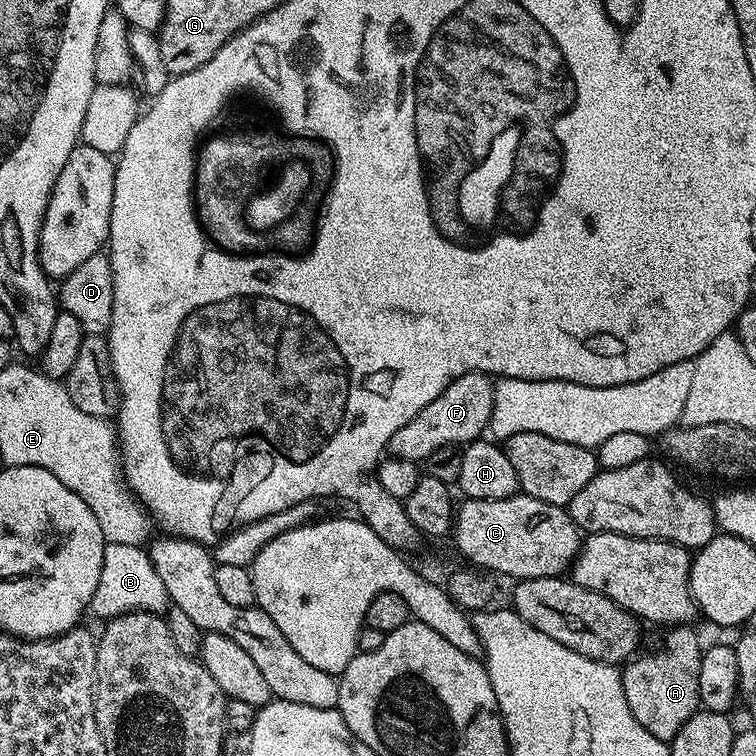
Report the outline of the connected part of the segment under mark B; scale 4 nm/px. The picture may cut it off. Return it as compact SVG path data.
M105 543L102 574L98 574L98 586L94 590L94 598L90 605L91 615L101 616L101 621L107 622L115 616L121 616L123 612L164 614L169 607L166 586L162 586L162 578L158 578L147 551L134 546Z

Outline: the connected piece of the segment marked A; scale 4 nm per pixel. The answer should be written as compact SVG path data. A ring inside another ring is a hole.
M692 626L669 627L657 652L649 656L637 655L623 665L620 673L630 714L638 718L638 726L642 726L642 730L650 730L650 734L659 740L670 742L678 730L686 726L688 719L702 708L698 690L702 643L694 629Z

